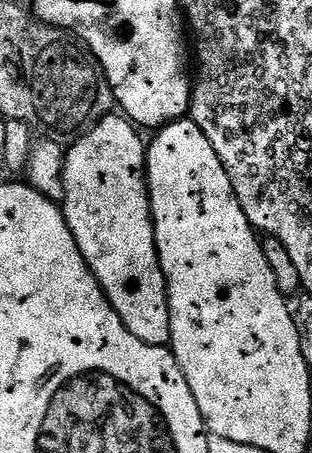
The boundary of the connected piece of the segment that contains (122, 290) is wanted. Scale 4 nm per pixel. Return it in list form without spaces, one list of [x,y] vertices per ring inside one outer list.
[[[119,113],[99,120],[66,148],[63,156],[63,216],[81,249],[81,257],[97,277],[117,317],[145,345],[165,347],[171,341],[169,297],[165,273],[159,264],[155,244],[155,222],[151,220],[151,198],[147,192],[147,147],[140,128]]]

